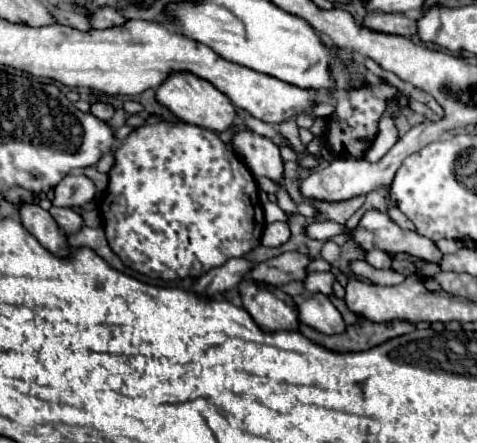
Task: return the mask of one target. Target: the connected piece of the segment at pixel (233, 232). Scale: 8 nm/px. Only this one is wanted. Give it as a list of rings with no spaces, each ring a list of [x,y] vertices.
[[[151,116],[147,126],[137,128],[125,144],[117,148],[115,166],[109,176],[107,194],[99,206],[109,246],[125,266],[149,278],[199,278],[203,270],[223,266],[229,258],[245,256],[261,240],[265,214],[259,202],[255,178],[211,130],[193,124],[169,124]]]

